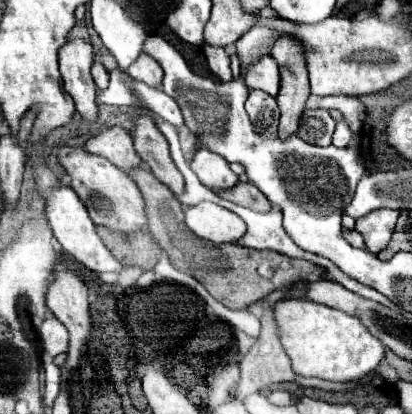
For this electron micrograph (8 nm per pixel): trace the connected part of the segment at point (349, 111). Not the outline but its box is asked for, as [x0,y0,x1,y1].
[306,97,365,131]

